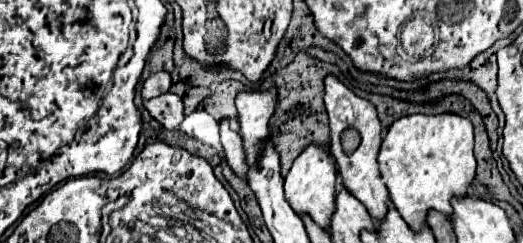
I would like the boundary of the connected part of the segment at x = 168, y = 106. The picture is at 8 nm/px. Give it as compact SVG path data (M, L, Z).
M166 92L160 94L156 98L144 100L144 108L150 112L150 116L154 120L158 120L166 130L176 130L180 126L180 122L184 120L184 104L180 100L180 96Z

